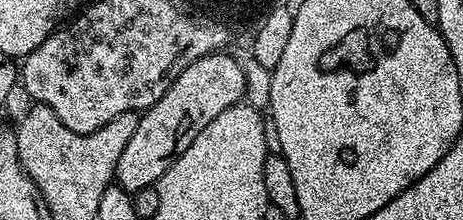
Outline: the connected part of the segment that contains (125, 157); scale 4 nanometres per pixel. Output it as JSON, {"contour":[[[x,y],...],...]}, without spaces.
{"contour":[[[230,52],[200,56],[200,60],[188,64],[188,68],[176,76],[172,88],[168,88],[156,104],[141,111],[136,132],[132,132],[132,140],[128,140],[120,155],[120,164],[116,164],[114,182],[131,192],[154,186],[160,176],[172,168],[180,152],[200,136],[200,131],[212,124],[220,112],[239,105],[245,94],[246,74]]]}

